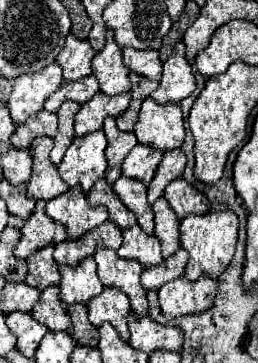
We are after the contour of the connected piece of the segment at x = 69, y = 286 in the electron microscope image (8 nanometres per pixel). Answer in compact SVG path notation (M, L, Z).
M84 258L80 266L58 266L58 268L62 274L60 298L66 304L74 304L74 302L88 304L90 298L98 296L104 290L96 274L94 258Z

